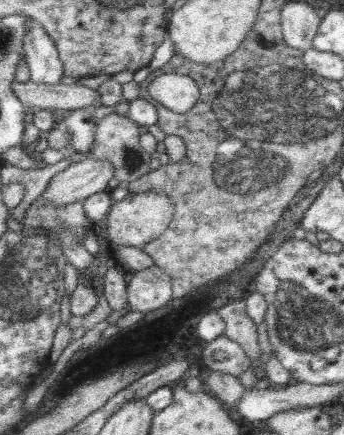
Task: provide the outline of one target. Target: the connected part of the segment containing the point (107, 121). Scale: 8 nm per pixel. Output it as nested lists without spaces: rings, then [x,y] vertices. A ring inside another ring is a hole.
[[[113,112],[99,118],[94,134],[95,143],[93,143],[91,151],[89,151],[89,157],[109,160],[116,167],[115,179],[120,182],[131,182],[149,172],[151,155],[139,144],[139,136],[141,135],[139,127],[127,116]]]

